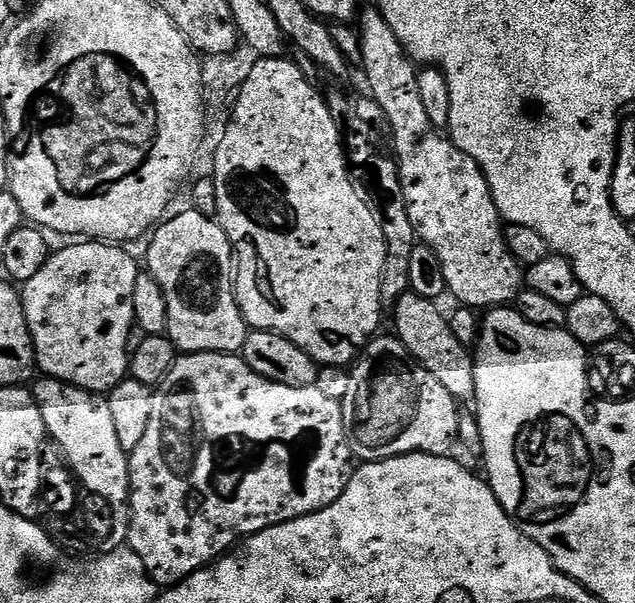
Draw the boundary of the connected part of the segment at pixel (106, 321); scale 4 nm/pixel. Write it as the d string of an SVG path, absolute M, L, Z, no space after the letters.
M86 239L77 245L51 252L50 258L21 286L22 306L34 341L36 365L45 376L67 381L89 393L109 394L128 377L130 328L135 328L134 295L140 288L139 262L114 243Z

